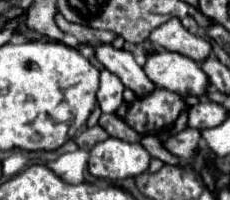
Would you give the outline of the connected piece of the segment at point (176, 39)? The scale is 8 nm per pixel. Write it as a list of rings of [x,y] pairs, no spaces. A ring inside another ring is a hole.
[[[171,17],[171,21],[163,23],[161,27],[153,29],[149,39],[153,41],[153,45],[157,47],[163,47],[167,51],[175,51],[175,53],[181,53],[197,63],[205,61],[211,53],[211,45],[207,39],[199,37],[199,35],[193,35],[189,33],[181,21],[177,17]]]

